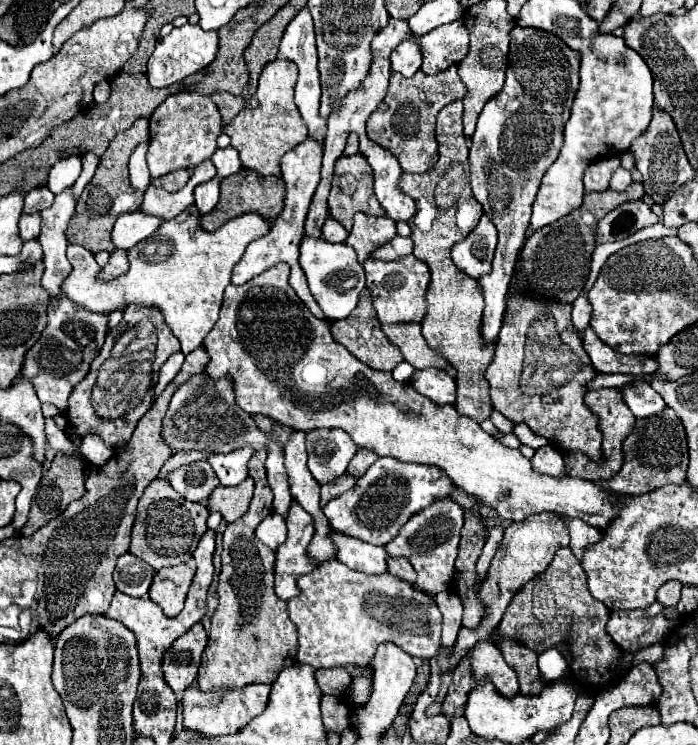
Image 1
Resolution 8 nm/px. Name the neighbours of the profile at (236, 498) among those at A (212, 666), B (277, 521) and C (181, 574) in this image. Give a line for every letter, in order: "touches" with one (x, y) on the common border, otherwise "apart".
A: touches (250, 500)
B: apart
C: apart

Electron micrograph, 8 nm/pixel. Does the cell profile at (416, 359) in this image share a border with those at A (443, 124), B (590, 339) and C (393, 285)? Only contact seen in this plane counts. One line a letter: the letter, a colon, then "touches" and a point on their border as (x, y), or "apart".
A: touches (432, 348)
B: apart
C: touches (402, 324)

